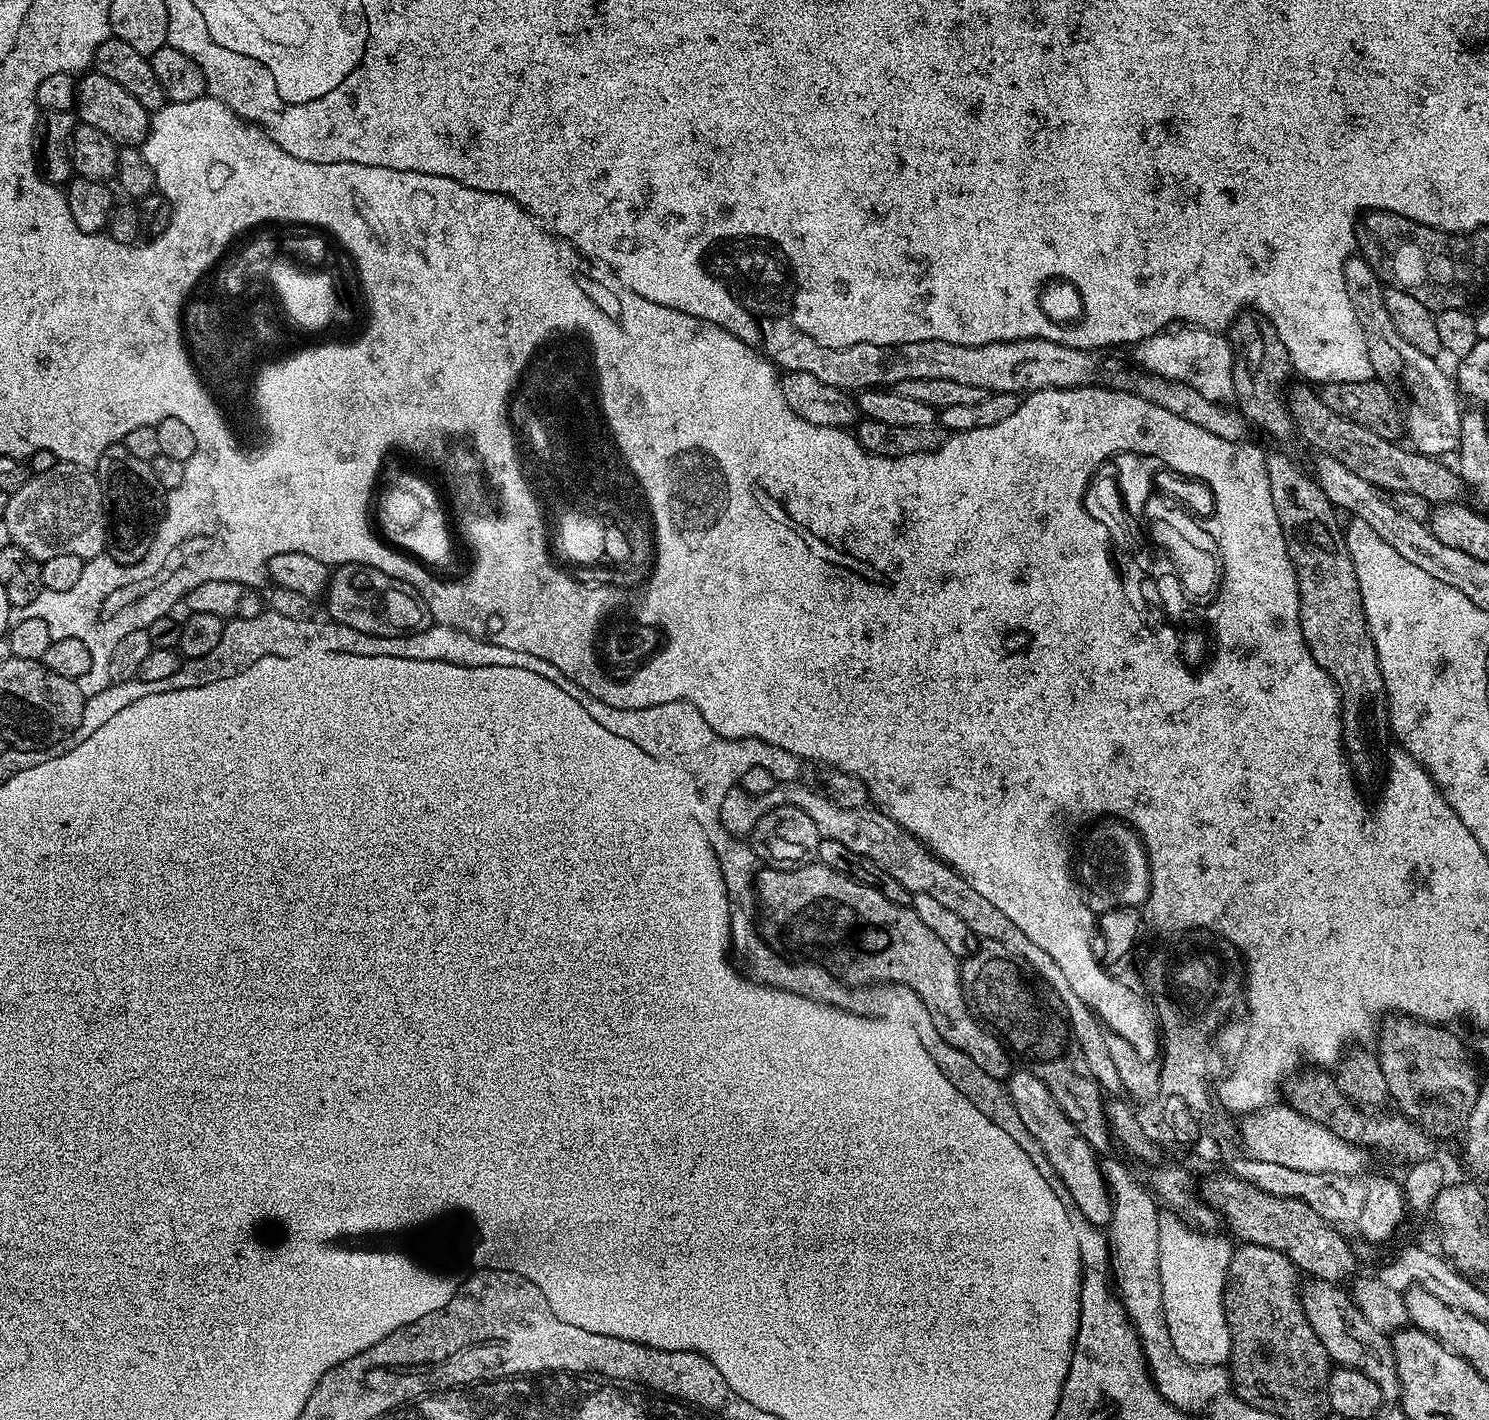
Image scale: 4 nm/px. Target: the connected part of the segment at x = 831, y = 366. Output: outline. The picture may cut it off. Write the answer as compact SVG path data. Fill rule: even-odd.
M1042 338L1007 340L986 346L954 346L950 342L927 340L905 344L855 344L842 350L820 352L818 346L801 347L801 352L776 350L772 363L785 373L812 374L826 386L853 390L898 386L903 380L918 378L947 378L949 382L963 382L978 386L989 394L1006 392L1027 394L1047 388L1082 388L1097 383L1100 360L1095 351L1071 348Z

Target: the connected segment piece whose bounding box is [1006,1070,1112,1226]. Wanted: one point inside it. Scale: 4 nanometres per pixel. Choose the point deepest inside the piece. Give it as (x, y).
(1081, 1176)

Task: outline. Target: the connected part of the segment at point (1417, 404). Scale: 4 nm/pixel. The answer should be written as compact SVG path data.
M1359 254L1349 256L1344 264L1346 294L1350 294L1350 306L1358 314L1360 333L1366 334L1366 346L1370 350L1370 362L1375 379L1383 380L1392 386L1404 384L1408 391L1408 408L1406 404L1406 436L1411 447L1424 456L1447 457L1447 452L1455 453L1460 446L1460 408L1461 393L1453 377L1440 369L1440 360L1435 356L1422 354L1422 350L1410 346L1398 330L1386 310L1384 301L1385 285L1380 275L1364 261Z

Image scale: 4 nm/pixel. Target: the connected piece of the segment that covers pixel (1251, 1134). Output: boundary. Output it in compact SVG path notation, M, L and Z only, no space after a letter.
M1265 1106L1256 1109L1250 1116L1245 1118L1243 1133L1238 1137L1239 1143L1244 1143L1244 1148L1249 1157L1253 1160L1261 1160L1262 1162L1279 1162L1282 1166L1290 1166L1290 1170L1306 1170L1310 1174L1338 1174L1339 1176L1359 1176L1365 1171L1364 1168L1368 1164L1365 1149L1350 1144L1338 1138L1326 1126L1322 1126L1318 1122L1314 1122L1310 1118L1306 1118L1301 1112L1297 1112L1291 1106L1285 1108L1276 1108L1277 1106Z

